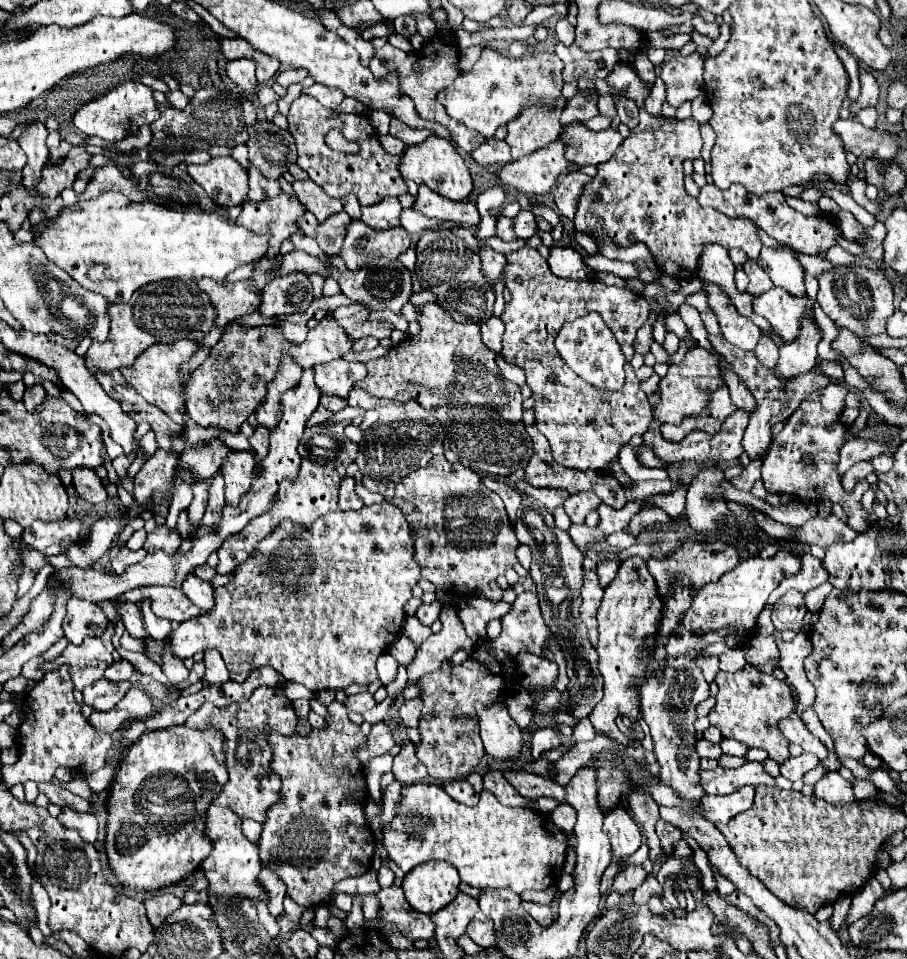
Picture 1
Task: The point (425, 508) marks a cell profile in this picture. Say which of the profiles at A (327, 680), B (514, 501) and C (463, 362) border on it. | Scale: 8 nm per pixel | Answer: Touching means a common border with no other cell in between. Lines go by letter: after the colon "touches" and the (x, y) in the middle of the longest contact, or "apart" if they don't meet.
A: touches (410, 532)
B: touches (499, 497)
C: touches (462, 464)

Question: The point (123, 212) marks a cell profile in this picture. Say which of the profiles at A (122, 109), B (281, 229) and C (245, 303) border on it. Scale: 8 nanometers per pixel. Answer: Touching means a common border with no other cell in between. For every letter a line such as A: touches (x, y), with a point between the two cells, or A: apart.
A: apart
B: touches (256, 232)
C: touches (209, 278)

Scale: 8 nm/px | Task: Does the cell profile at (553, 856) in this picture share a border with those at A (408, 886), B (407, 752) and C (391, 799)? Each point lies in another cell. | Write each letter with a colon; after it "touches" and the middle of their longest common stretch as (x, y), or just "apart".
A: touches (438, 860)
B: touches (415, 782)
C: touches (397, 807)

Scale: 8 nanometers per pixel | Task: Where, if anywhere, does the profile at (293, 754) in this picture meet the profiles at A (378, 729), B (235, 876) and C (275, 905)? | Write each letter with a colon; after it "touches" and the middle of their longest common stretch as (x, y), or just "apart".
A: touches (357, 750)
B: touches (259, 854)
C: touches (278, 876)

